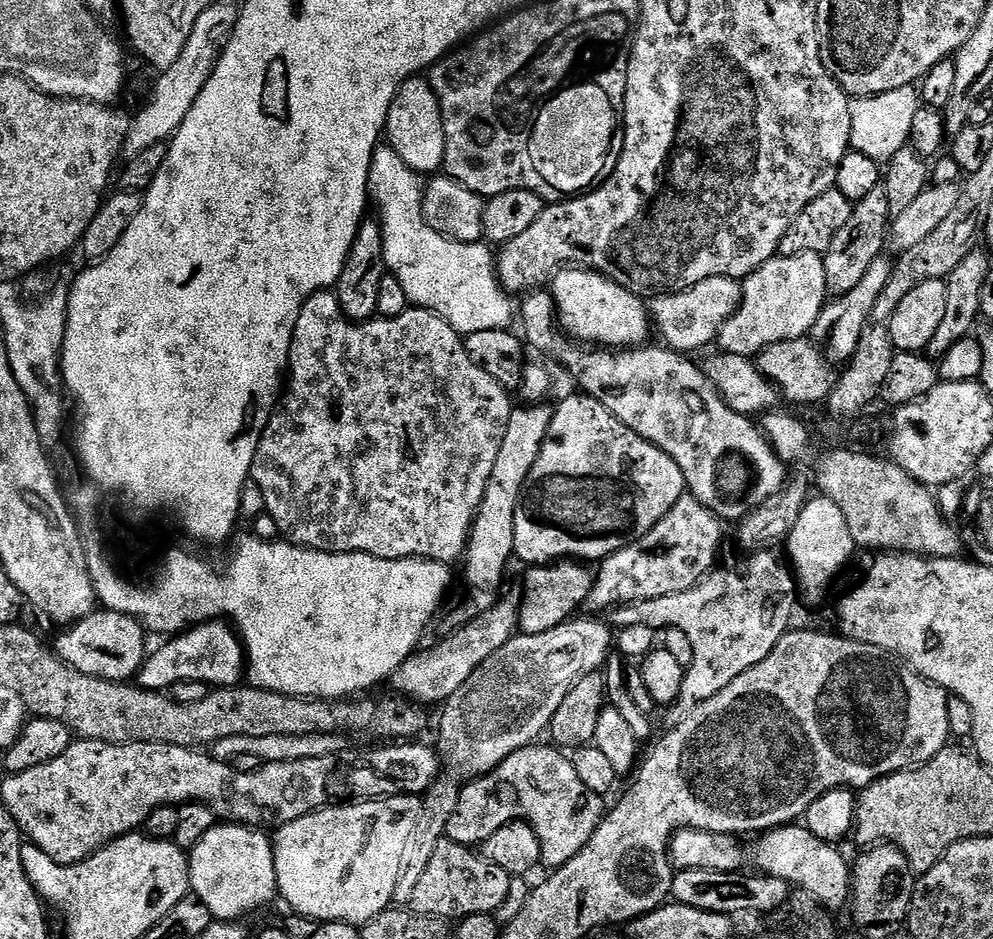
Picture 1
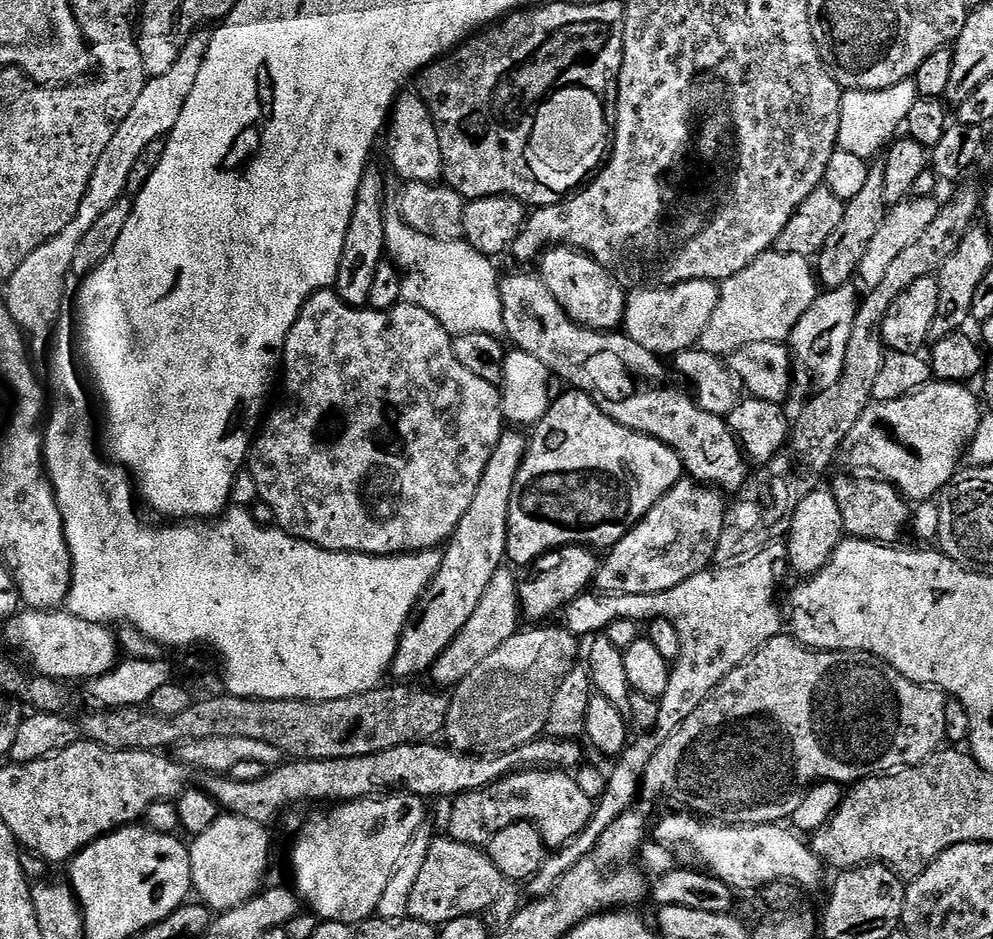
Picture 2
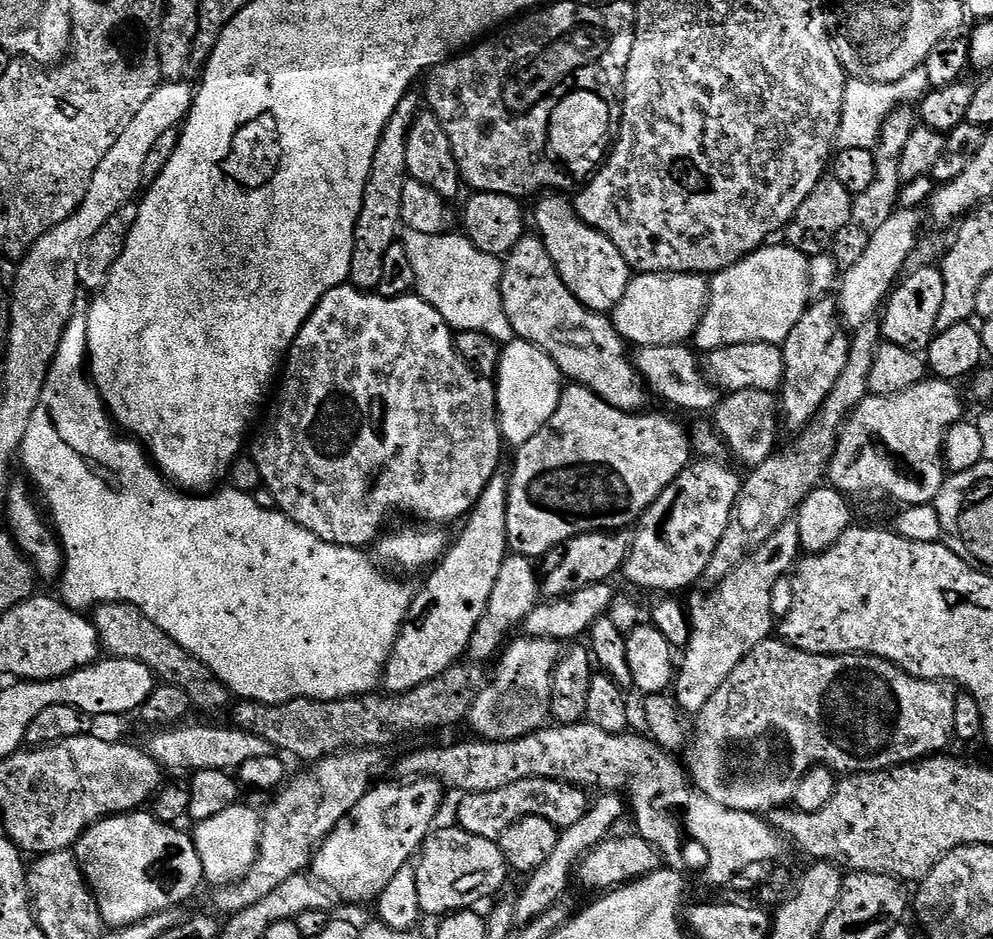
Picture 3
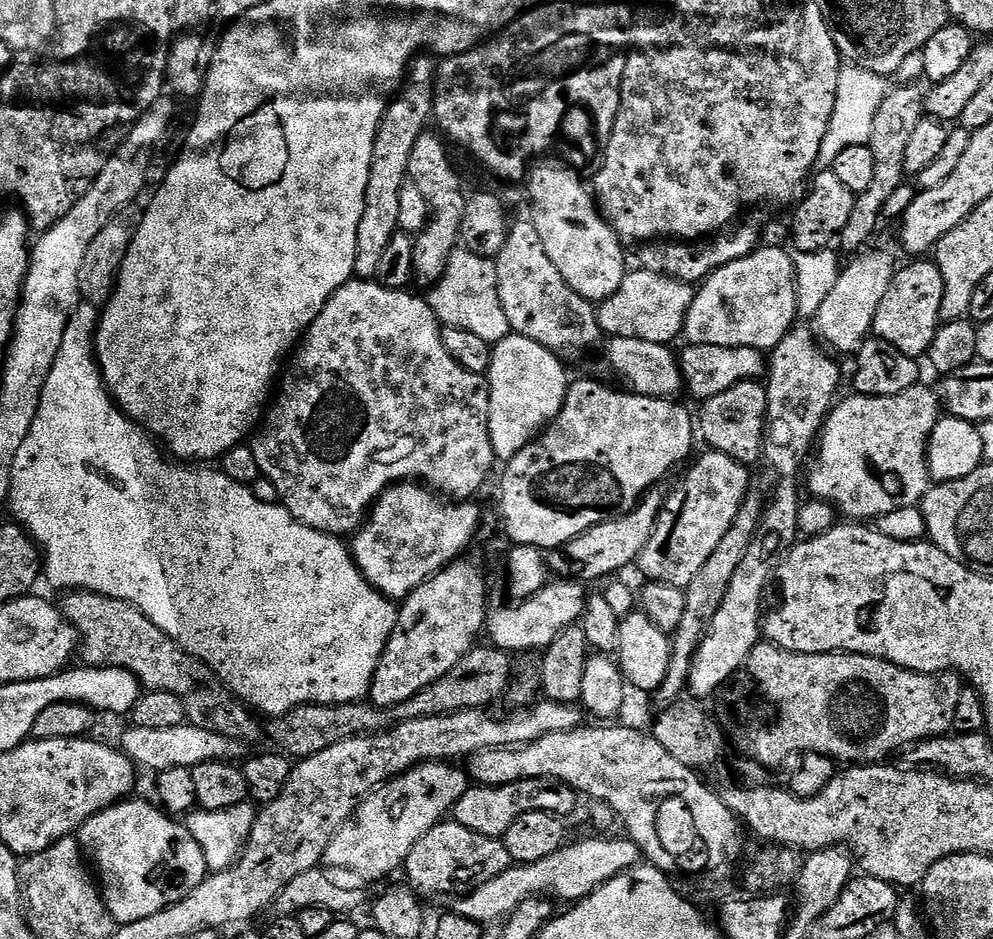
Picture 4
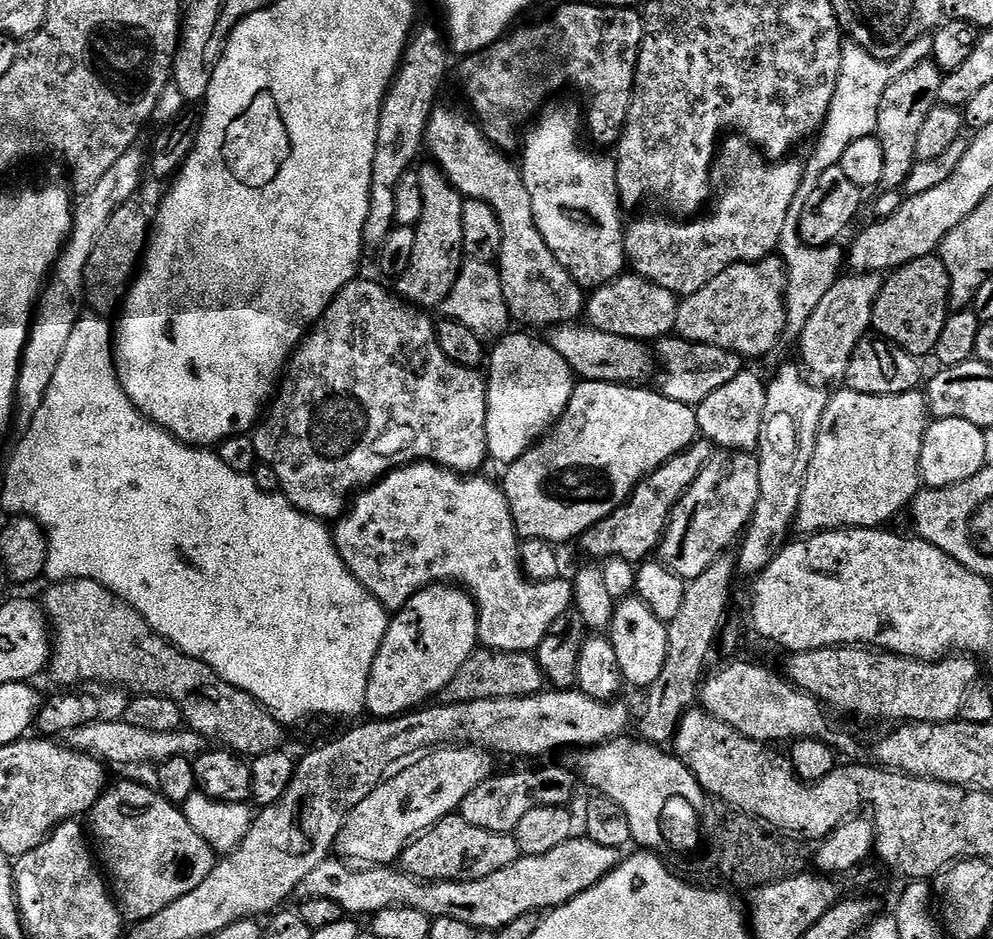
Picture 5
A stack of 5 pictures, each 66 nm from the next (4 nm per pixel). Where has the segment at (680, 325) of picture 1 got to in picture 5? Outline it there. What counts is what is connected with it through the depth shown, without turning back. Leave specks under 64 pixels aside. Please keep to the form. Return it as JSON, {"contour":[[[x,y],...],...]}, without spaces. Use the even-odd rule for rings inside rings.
{"contour":[[[621,274],[611,284],[595,289],[586,300],[586,320],[593,328],[631,340],[659,342],[676,326],[678,297],[675,292],[643,280],[635,274]]]}

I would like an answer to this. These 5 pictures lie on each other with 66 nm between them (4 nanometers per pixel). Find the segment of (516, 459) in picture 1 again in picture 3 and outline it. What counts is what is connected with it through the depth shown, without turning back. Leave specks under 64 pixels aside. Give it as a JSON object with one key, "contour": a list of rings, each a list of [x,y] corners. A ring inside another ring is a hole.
{"contour":[[[503,474],[493,476],[478,502],[473,506],[463,521],[464,529],[457,540],[451,541],[440,563],[427,573],[428,581],[412,597],[412,605],[400,628],[398,638],[392,647],[388,659],[386,675],[382,680],[385,693],[409,692],[414,686],[422,686],[422,682],[430,682],[430,678],[438,678],[447,668],[451,668],[467,653],[470,634],[474,634],[474,626],[482,622],[482,614],[486,614],[486,606],[490,602],[490,594],[494,594],[494,582],[498,582],[498,570],[502,570],[502,562],[510,555],[508,547],[508,531],[506,530],[506,510],[508,509],[509,477]]]}

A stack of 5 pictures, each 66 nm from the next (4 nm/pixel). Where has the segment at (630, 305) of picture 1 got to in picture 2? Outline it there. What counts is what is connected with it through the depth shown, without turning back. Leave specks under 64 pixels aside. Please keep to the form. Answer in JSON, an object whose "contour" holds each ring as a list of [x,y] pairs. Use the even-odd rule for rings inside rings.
{"contour":[[[556,246],[547,256],[549,264],[542,269],[542,275],[554,286],[556,295],[573,317],[591,328],[601,330],[616,330],[623,325],[628,296],[623,286],[596,261],[599,259],[595,255],[572,246]]]}

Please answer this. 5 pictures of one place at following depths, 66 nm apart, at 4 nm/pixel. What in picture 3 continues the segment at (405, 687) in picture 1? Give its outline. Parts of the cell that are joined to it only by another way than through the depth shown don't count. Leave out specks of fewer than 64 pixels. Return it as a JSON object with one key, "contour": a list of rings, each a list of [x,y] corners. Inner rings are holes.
{"contour":[[[510,554],[502,562],[502,570],[498,570],[498,582],[494,582],[494,594],[490,594],[486,614],[482,614],[482,622],[474,626],[474,634],[470,634],[466,653],[469,661],[485,662],[484,660],[488,659],[491,661],[509,643],[513,635],[512,628],[519,629],[525,618],[536,609],[537,604],[541,603],[542,584],[538,579],[537,569],[535,572],[532,564],[533,561],[529,557],[515,554]]]}

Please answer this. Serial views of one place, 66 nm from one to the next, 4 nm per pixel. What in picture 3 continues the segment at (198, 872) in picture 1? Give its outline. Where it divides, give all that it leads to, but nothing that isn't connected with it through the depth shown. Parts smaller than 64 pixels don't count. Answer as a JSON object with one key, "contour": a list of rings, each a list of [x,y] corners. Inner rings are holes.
{"contour":[[[237,802],[230,806],[230,810],[222,810],[222,814],[217,814],[215,818],[199,821],[195,827],[196,832],[193,831],[191,837],[202,862],[205,881],[212,886],[223,886],[237,884],[244,879],[260,853],[261,813],[247,808],[244,802]]]}

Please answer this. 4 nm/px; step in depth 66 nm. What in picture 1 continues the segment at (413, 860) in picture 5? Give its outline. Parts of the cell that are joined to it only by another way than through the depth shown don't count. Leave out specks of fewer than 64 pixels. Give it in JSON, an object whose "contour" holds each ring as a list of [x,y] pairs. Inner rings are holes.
{"contour":[[[443,839],[434,846],[434,854],[427,864],[410,901],[411,911],[420,916],[437,916],[447,922],[459,922],[467,916],[494,914],[506,894],[510,894],[512,877],[502,866],[485,860],[479,851],[469,845]]]}

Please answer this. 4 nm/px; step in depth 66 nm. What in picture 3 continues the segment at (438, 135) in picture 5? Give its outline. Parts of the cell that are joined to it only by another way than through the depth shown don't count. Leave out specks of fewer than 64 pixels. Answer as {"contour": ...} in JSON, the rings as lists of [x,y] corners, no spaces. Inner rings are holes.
{"contour":[[[526,234],[512,247],[503,261],[502,274],[502,306],[506,310],[506,318],[510,318],[513,337],[537,344],[558,366],[561,377],[573,384],[580,384],[594,394],[598,394],[610,406],[623,412],[639,413],[647,409],[649,393],[639,372],[633,367],[634,360],[628,351],[629,345],[623,336],[612,326],[611,319],[599,312],[591,312],[574,294],[570,294],[557,275],[552,259],[544,249],[544,241],[539,235]]]}

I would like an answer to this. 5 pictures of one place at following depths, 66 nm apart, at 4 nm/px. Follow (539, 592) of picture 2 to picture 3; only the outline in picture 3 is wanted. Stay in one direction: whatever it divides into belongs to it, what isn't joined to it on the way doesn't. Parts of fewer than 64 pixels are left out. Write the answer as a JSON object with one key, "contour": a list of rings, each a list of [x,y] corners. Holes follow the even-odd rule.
{"contour":[[[587,532],[581,536],[570,538],[565,544],[553,548],[543,557],[542,592],[545,597],[555,598],[568,596],[571,592],[582,590],[591,584],[602,584],[611,581],[612,575],[623,569],[630,551],[629,537],[624,534],[610,532]]]}

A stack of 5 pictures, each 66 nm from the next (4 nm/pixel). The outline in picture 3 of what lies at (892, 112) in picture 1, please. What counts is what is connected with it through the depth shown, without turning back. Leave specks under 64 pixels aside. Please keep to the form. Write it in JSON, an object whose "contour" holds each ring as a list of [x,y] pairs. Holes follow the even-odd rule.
{"contour":[[[923,66],[910,70],[906,78],[898,78],[898,82],[875,84],[869,80],[849,79],[844,85],[842,98],[842,114],[840,129],[836,135],[836,144],[840,148],[871,148],[875,149],[880,142],[880,131],[886,118],[901,106],[912,106],[923,100],[929,93],[926,70]]]}

